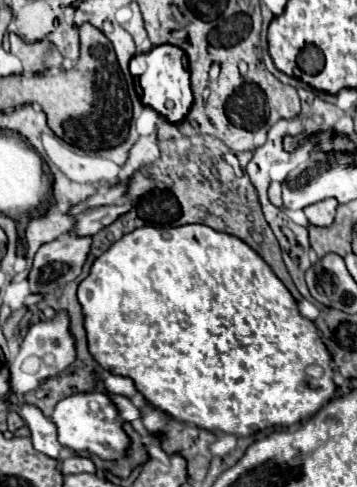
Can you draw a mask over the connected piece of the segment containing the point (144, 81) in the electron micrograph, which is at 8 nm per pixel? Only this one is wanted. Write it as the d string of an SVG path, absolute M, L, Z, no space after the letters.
M162 44L152 48L146 54L138 54L130 60L130 72L138 78L142 86L142 104L154 108L168 122L178 124L190 112L192 106L192 90L190 90L190 74L188 60L182 50L170 44Z

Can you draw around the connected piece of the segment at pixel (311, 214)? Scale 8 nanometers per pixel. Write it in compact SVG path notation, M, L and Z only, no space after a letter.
M328 198L326 202L316 202L312 206L304 208L306 218L310 220L312 226L320 226L320 228L330 228L334 222L334 212L336 212L338 202L334 202L334 198Z

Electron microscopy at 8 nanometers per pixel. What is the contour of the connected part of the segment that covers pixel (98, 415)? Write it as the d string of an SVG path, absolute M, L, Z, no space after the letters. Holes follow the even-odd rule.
M84 392L84 394L74 394L68 396L64 400L58 402L54 414L50 416L50 420L54 422L54 426L58 428L58 442L74 452L90 452L90 454L98 454L104 460L114 460L120 458L126 450L126 446L130 444L126 432L122 430L122 424L116 420L118 412L112 404L112 400L100 392ZM96 400L98 406L96 410L90 406L90 402Z

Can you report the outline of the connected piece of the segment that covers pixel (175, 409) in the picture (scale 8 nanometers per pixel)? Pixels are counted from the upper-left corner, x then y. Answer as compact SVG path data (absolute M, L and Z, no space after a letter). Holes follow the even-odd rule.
M184 224L176 228L154 228L142 226L130 234L124 234L116 240L102 256L98 256L90 268L90 274L78 284L78 302L84 314L84 330L88 338L88 350L92 358L102 366L102 370L118 376L126 376L134 380L136 390L146 398L154 408L170 414L178 422L196 424L210 432L224 432L234 436L250 436L268 426L292 426L300 420L316 414L334 394L330 356L320 336L316 334L316 326L312 320L302 318L296 306L296 300L286 290L286 286L276 278L270 266L238 236L216 232L206 224ZM308 364L318 364L324 368L320 378L310 378L306 374Z

